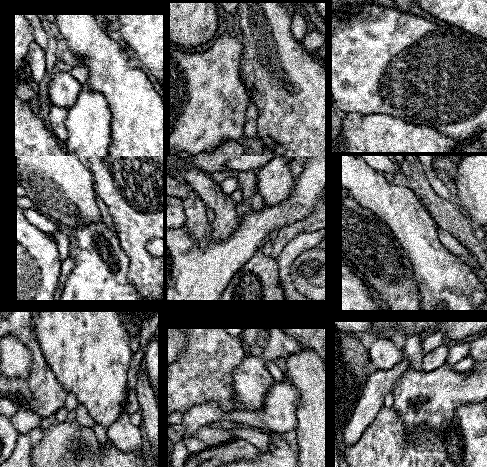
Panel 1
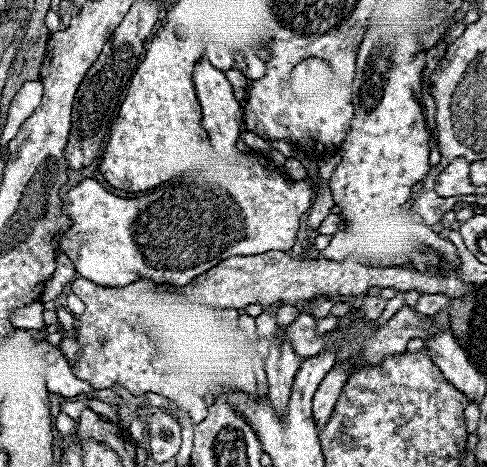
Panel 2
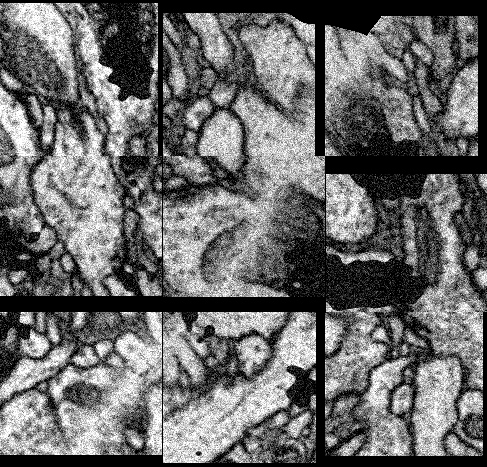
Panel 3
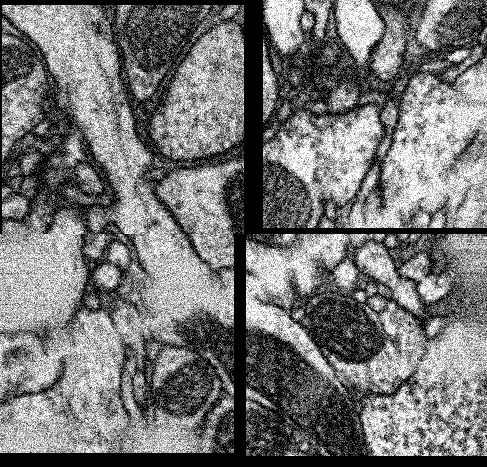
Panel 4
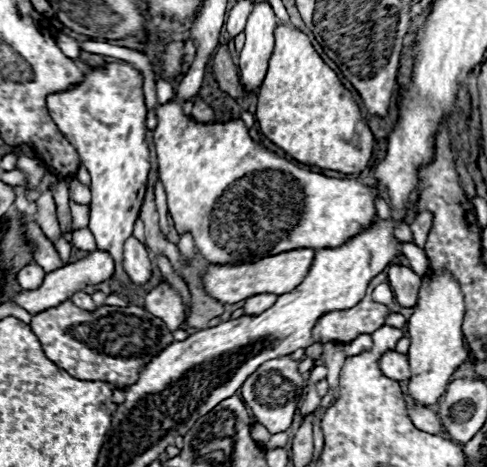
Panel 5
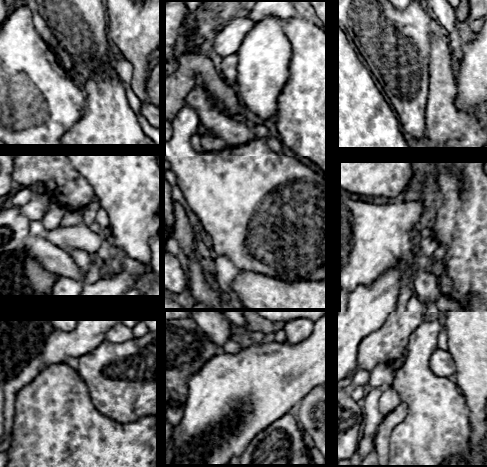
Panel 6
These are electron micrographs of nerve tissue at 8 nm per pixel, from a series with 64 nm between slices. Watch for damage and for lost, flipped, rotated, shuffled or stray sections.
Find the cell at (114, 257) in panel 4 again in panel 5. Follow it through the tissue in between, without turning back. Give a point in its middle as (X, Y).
(383, 296)

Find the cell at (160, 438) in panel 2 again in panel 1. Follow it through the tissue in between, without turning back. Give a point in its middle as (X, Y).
(310, 269)

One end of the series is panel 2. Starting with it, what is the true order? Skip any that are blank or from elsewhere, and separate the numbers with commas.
2, 1, 3, 6, 5, 4

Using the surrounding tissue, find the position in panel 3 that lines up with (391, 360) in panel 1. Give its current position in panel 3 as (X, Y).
(38, 349)

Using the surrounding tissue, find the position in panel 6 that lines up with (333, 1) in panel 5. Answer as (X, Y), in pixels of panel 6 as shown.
(366, 7)

